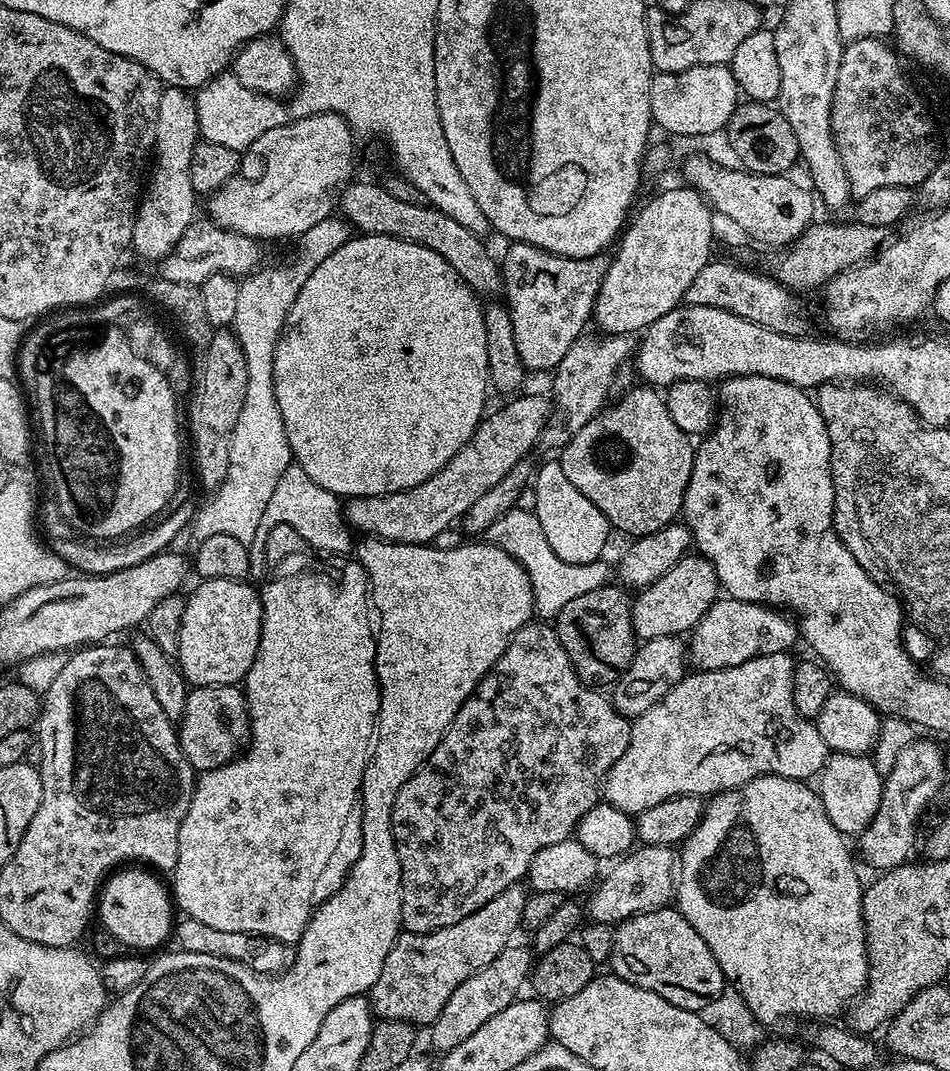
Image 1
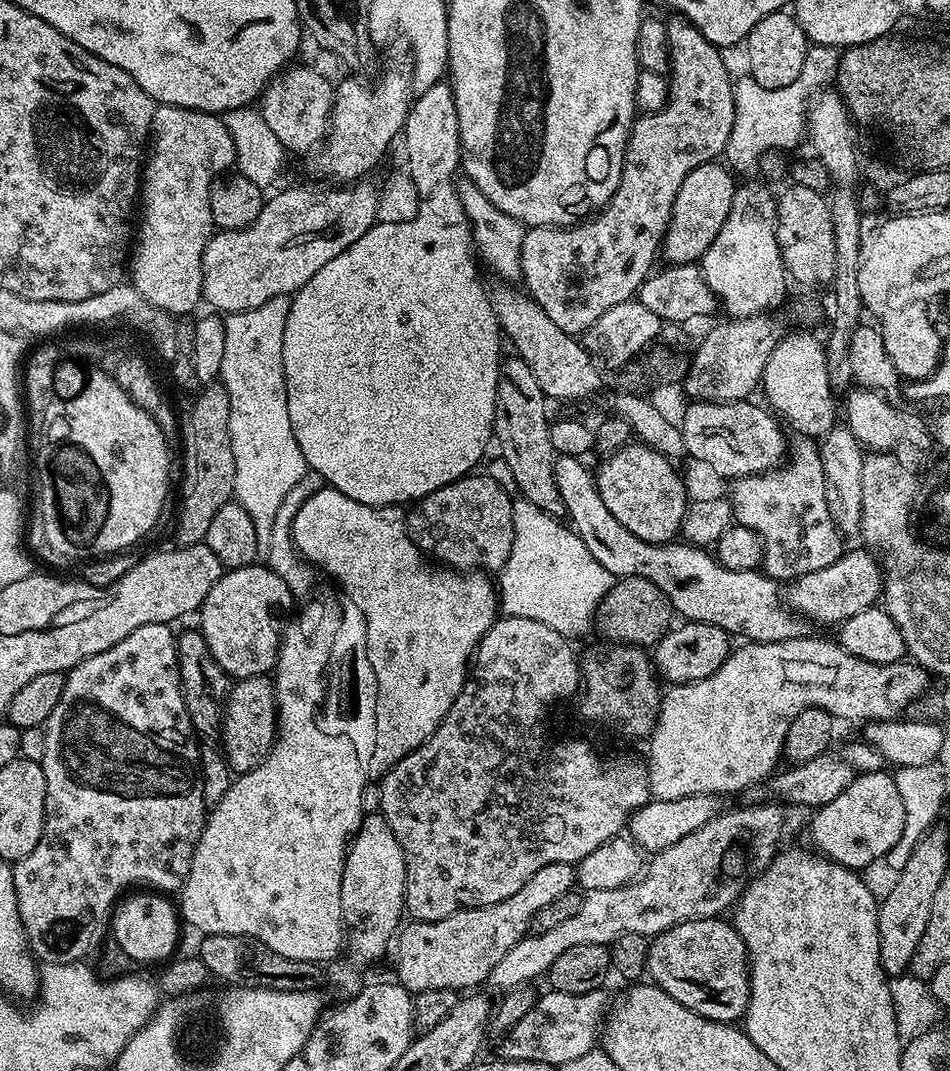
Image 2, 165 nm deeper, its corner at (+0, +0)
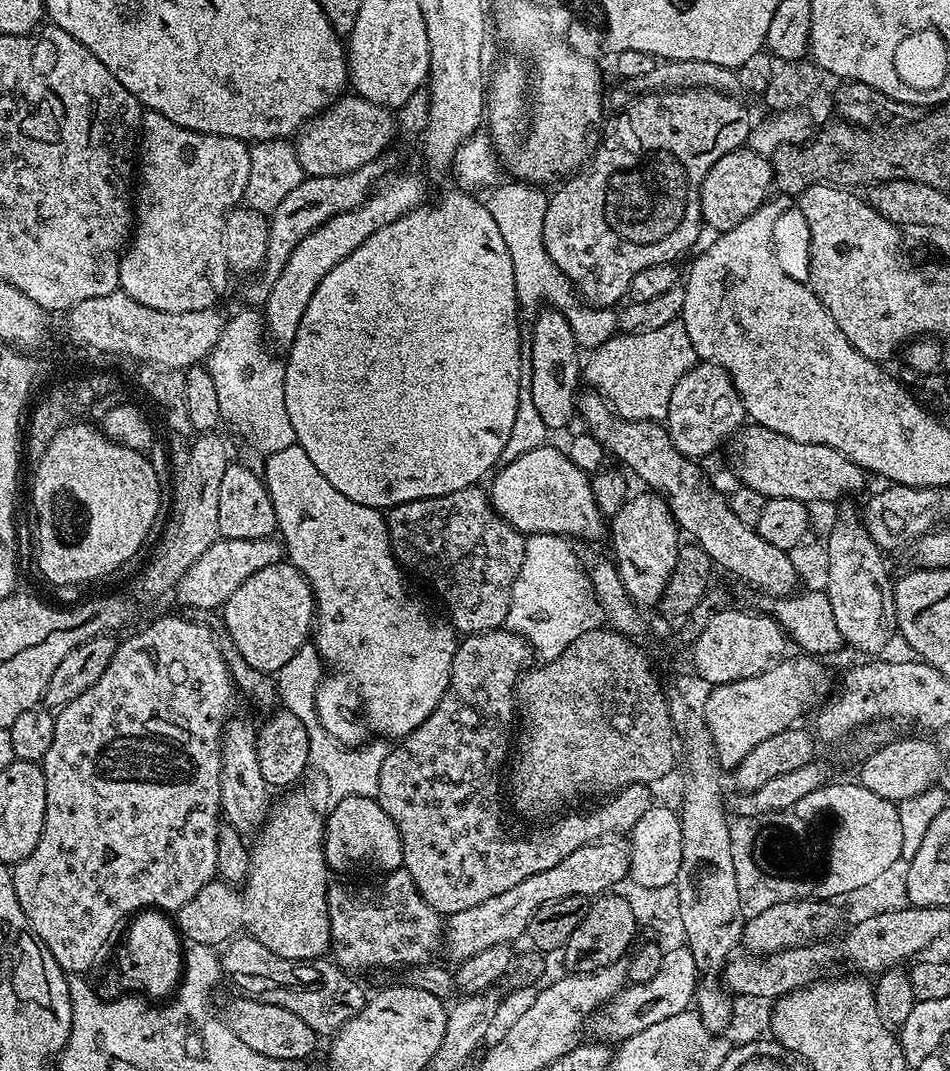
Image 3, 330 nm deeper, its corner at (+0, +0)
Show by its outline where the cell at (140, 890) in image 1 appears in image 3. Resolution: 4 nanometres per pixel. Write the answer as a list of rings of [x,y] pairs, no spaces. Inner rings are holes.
[[[145,910],[135,913],[127,928],[128,933],[120,944],[120,976],[128,987],[125,989],[152,1002],[171,997],[182,979],[186,963],[185,949],[180,949],[182,937],[177,925],[163,911]]]

